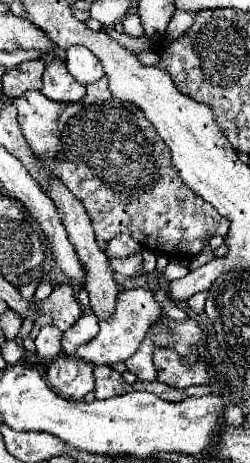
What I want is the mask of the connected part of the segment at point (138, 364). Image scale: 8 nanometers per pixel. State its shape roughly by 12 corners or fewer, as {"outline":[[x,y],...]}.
{"outline":[[148,331],[142,347],[124,361],[138,381],[156,381],[152,363],[158,345]]}

